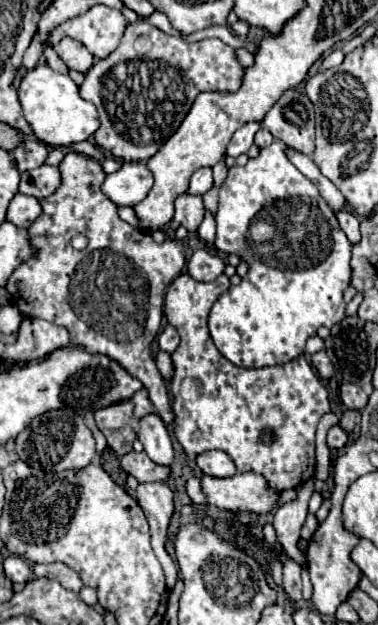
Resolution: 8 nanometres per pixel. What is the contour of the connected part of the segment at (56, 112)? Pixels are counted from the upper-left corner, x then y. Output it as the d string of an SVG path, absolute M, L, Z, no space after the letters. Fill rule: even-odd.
M36 65L26 73L20 83L18 97L22 103L22 113L30 123L36 139L46 145L70 147L72 143L90 139L100 127L96 107L78 95L76 83L68 75L52 71L48 65Z

